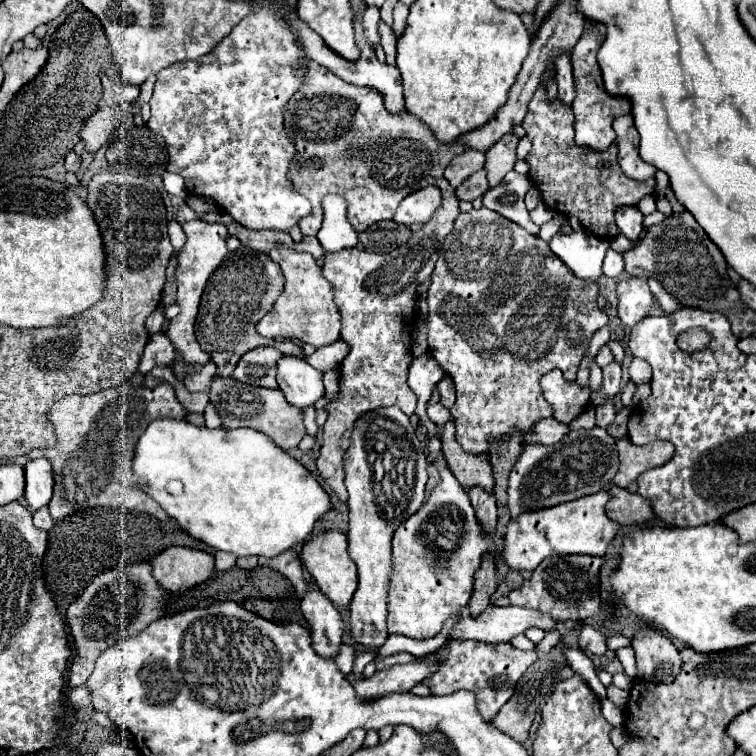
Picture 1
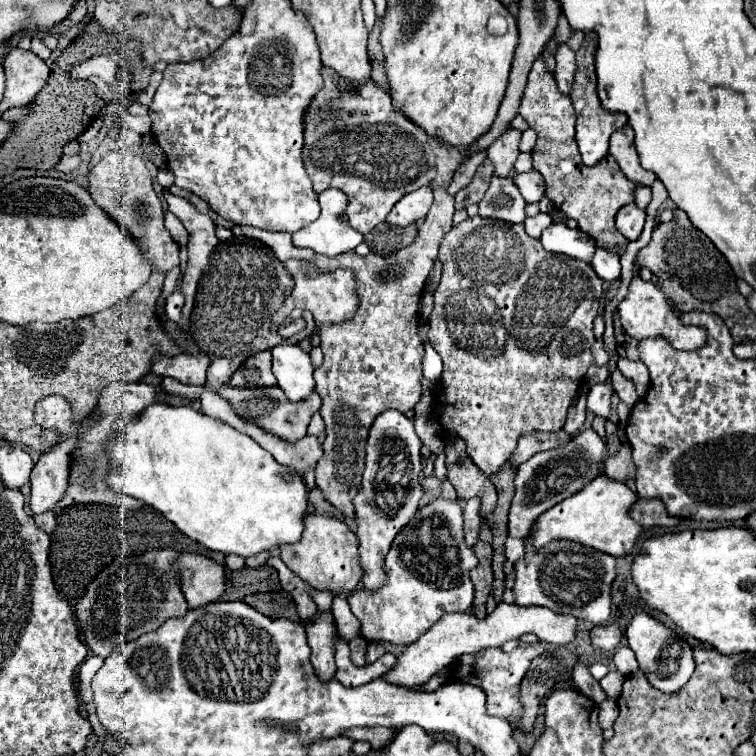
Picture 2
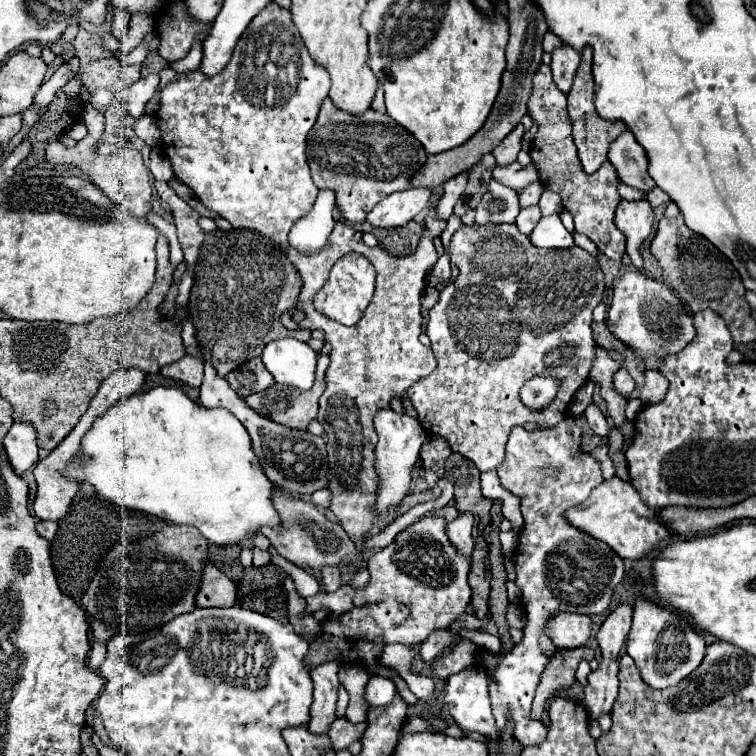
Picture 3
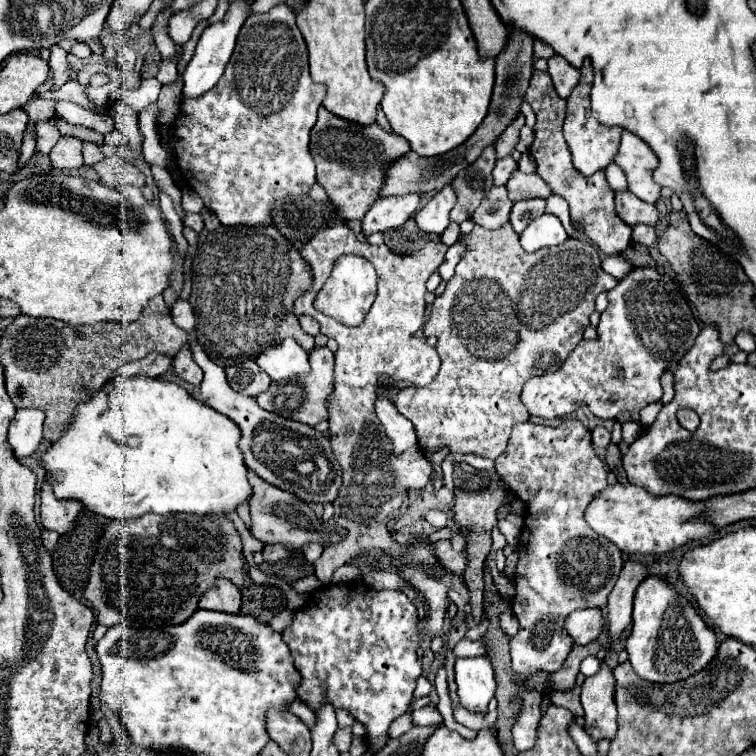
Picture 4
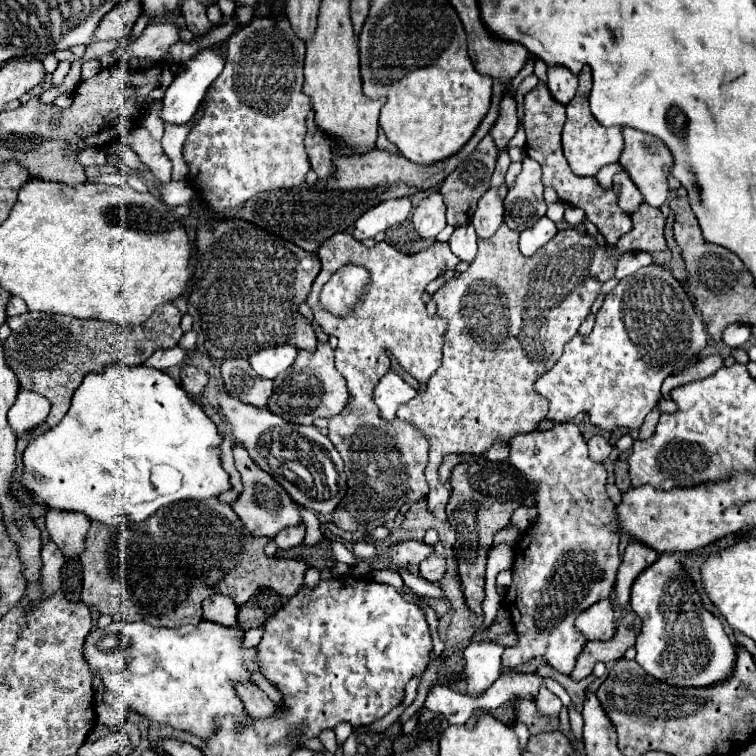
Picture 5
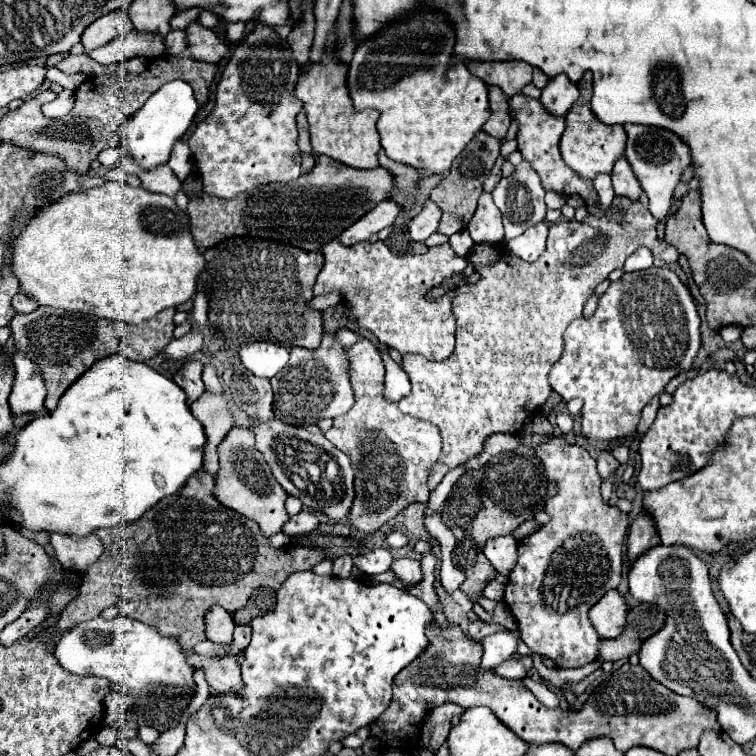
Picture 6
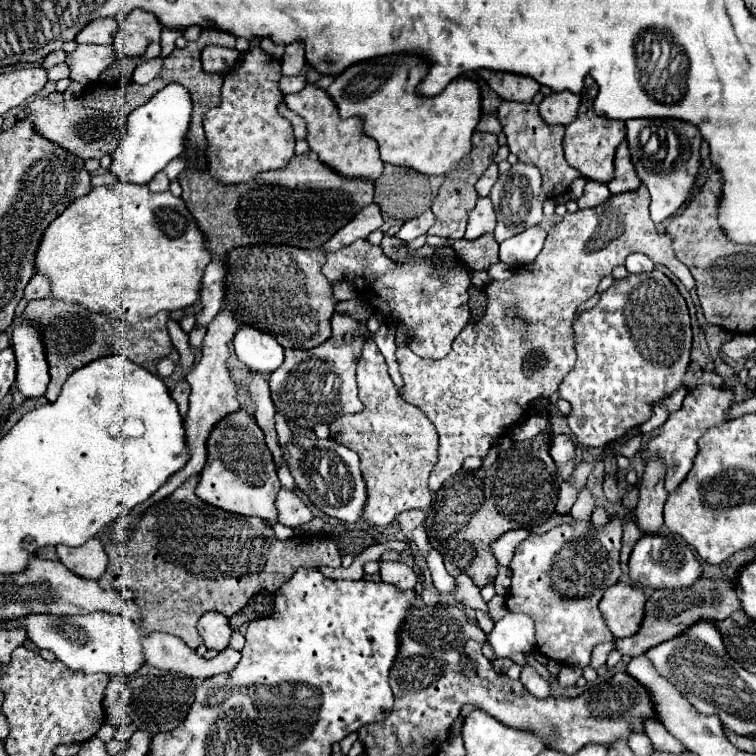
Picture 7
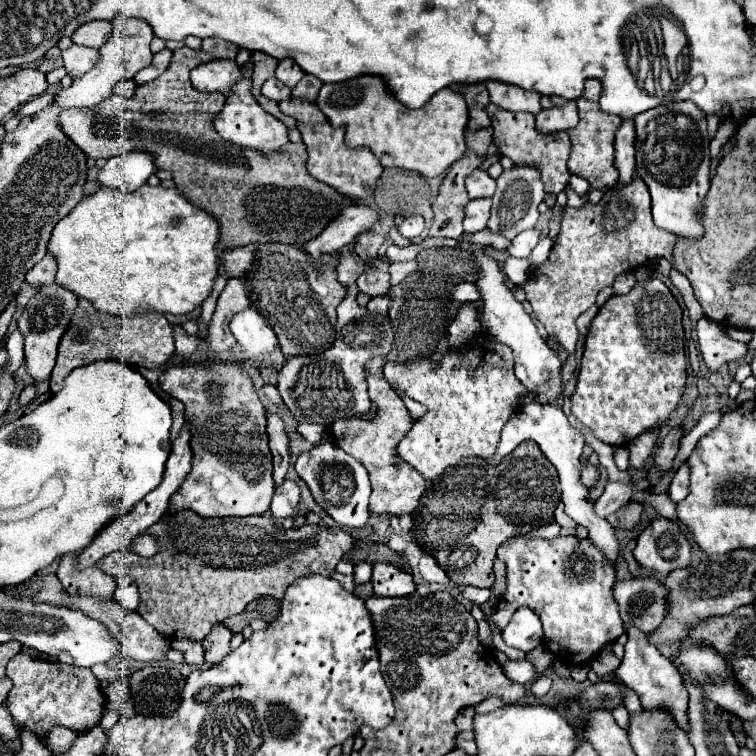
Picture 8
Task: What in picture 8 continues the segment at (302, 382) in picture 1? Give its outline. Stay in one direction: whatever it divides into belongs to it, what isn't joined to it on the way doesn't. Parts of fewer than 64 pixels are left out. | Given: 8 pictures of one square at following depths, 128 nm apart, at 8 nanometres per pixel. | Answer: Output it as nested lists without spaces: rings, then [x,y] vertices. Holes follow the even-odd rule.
[[[246,308],[232,318],[230,330],[232,330],[234,338],[238,340],[238,344],[246,350],[246,358],[264,360],[278,346],[274,330],[252,308]]]

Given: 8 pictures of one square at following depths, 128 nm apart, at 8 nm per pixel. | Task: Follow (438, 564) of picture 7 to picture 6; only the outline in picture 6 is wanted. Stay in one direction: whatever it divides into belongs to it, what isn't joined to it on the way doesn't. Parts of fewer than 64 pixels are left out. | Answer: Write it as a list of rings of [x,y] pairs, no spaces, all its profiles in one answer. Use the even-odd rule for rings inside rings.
[[[461,465],[452,469],[450,472],[448,472],[448,474],[446,474],[446,476],[444,476],[442,482],[430,494],[427,508],[424,512],[425,517],[442,509],[448,495],[452,491],[453,486],[466,471],[467,468],[464,465]]]

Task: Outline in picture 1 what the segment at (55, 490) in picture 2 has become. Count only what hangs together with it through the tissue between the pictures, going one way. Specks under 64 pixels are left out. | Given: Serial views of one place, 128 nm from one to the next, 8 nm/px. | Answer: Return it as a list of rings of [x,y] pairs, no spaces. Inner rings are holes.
[[[38,458],[26,464],[26,500],[38,510],[48,506],[54,488],[54,470],[46,458]]]

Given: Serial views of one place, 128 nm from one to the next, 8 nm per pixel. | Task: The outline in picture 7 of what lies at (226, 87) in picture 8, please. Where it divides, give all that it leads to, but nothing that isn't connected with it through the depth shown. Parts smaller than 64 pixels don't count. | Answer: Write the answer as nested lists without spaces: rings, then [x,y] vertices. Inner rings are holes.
[[[208,46],[202,52],[202,68],[208,74],[228,74],[234,70],[240,54],[232,48]]]

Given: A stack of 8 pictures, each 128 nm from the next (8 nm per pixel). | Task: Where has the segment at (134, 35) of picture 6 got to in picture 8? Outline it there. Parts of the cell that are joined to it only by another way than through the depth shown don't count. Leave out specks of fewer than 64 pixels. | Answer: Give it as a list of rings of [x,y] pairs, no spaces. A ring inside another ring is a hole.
[[[72,44],[70,48],[62,50],[64,68],[66,68],[68,76],[72,76],[72,78],[76,78],[78,74],[88,72],[88,68],[92,68],[92,64],[96,64],[98,58],[100,58],[98,50],[86,48],[86,46],[76,46],[76,44]]]

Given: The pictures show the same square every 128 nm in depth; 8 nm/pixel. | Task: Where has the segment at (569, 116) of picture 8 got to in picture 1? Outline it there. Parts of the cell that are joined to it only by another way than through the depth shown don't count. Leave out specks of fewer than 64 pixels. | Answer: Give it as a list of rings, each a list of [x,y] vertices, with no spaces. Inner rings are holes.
[[[566,54],[556,60],[556,82],[558,82],[558,98],[564,104],[572,104],[574,100],[574,78],[572,78],[572,64]]]

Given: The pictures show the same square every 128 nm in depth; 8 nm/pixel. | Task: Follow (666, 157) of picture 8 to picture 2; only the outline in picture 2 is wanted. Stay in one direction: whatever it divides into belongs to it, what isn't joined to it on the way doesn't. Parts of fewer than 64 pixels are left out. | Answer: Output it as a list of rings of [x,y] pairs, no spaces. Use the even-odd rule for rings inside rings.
[[[622,128],[620,132],[614,132],[610,136],[610,148],[608,152],[614,156],[618,166],[622,168],[624,176],[636,184],[642,186],[652,186],[656,176],[640,166],[638,152],[634,148],[634,132],[632,128]]]

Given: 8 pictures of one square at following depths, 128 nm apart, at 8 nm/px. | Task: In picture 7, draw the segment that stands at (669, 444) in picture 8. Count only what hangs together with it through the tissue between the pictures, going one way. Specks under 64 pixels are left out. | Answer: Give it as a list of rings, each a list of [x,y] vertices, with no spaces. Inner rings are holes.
[[[654,458],[648,460],[642,482],[640,482],[640,502],[636,506],[636,516],[642,532],[658,534],[664,526],[662,508],[668,498],[668,490],[664,488],[666,466]]]

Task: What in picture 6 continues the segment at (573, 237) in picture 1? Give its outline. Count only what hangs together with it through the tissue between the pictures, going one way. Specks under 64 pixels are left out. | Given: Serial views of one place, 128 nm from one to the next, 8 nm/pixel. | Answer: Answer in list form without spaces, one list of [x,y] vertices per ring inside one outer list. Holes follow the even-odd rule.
[[[544,222],[536,224],[536,226],[530,226],[524,234],[520,234],[518,238],[512,238],[512,240],[506,240],[504,242],[504,248],[514,254],[514,256],[520,256],[522,260],[528,260],[528,262],[534,262],[542,252],[544,252],[544,246],[546,246],[546,236],[548,236],[548,226]]]

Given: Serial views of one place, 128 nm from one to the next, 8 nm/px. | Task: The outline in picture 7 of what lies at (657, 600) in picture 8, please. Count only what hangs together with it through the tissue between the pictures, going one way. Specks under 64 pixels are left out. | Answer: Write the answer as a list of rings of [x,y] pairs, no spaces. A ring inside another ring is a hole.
[[[622,582],[610,586],[600,600],[600,610],[604,612],[606,624],[616,638],[634,636],[640,630],[644,606],[646,606],[644,590],[640,586]]]

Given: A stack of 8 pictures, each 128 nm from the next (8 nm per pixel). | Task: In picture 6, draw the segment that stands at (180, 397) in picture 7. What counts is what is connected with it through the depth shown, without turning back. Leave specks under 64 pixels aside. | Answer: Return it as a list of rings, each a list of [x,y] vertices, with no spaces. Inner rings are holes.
[[[188,362],[188,364],[182,364],[174,378],[172,378],[184,392],[186,392],[186,400],[188,404],[192,404],[200,392],[204,390],[204,382],[202,382],[202,364],[200,362]]]

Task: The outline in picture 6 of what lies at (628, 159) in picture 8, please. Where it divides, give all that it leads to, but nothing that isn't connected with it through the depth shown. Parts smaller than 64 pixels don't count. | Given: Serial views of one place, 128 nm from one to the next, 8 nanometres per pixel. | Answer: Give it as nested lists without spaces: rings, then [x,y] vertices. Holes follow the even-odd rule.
[[[620,156],[614,164],[612,170],[612,188],[616,192],[616,196],[626,196],[630,200],[638,200],[642,194],[642,188],[638,184],[638,178],[634,176],[628,160],[624,156]]]

